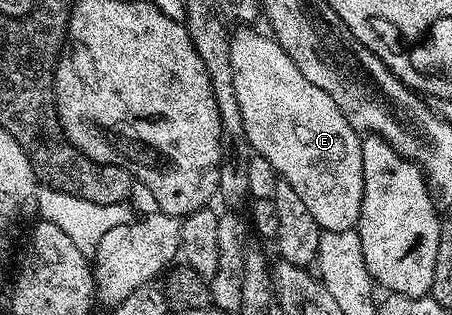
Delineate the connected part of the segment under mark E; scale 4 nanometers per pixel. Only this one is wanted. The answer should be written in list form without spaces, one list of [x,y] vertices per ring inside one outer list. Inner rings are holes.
[[[239,28],[231,34],[229,60],[233,64],[233,92],[241,104],[241,120],[245,124],[247,143],[254,153],[265,156],[273,164],[280,179],[287,181],[301,201],[309,208],[323,232],[345,232],[358,227],[363,199],[363,173],[361,172],[361,134],[341,116],[341,108],[333,104],[329,92],[321,92],[317,84],[309,84],[301,76],[301,68],[281,48],[274,37],[266,33],[254,34],[251,28]]]

